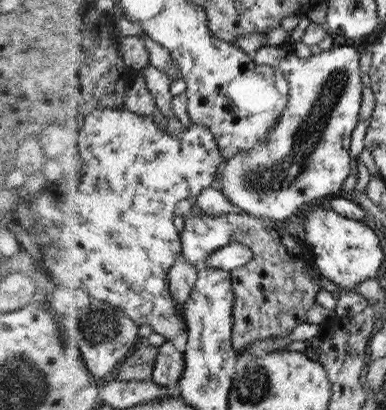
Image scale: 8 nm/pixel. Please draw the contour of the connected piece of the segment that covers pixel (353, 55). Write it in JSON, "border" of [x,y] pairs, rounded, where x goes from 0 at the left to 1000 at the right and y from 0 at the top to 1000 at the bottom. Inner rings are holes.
{"border":[[[873,105],[821,137],[782,146],[769,127],[749,127],[728,110],[689,110],[668,122],[663,151],[718,166],[754,202],[751,251],[728,302],[697,324],[653,371],[627,371],[588,390],[578,420],[578,468],[622,507],[663,529],[694,529],[733,539],[772,532],[775,507],[790,498],[883,476],[889,444],[912,424],[907,378],[909,322],[925,310],[925,283],[935,259],[935,185],[930,185],[930,124],[915,112],[878,112]]]}

